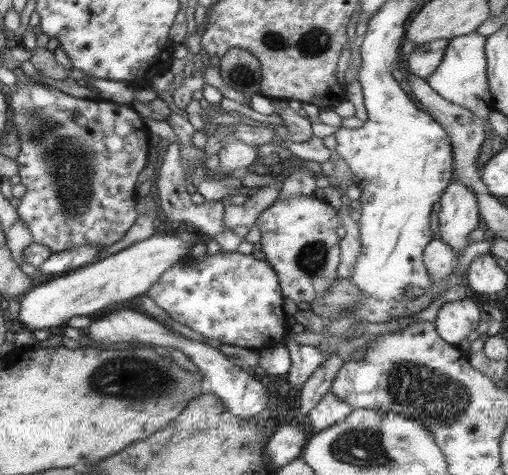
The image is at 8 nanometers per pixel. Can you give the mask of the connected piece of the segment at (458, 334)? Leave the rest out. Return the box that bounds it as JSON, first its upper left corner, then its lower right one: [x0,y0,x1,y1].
[435,299,480,348]

